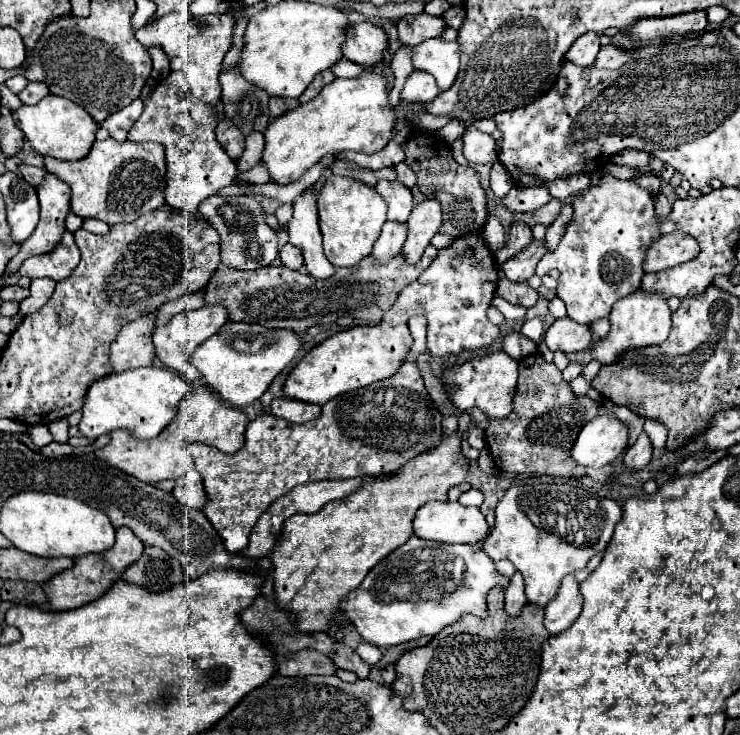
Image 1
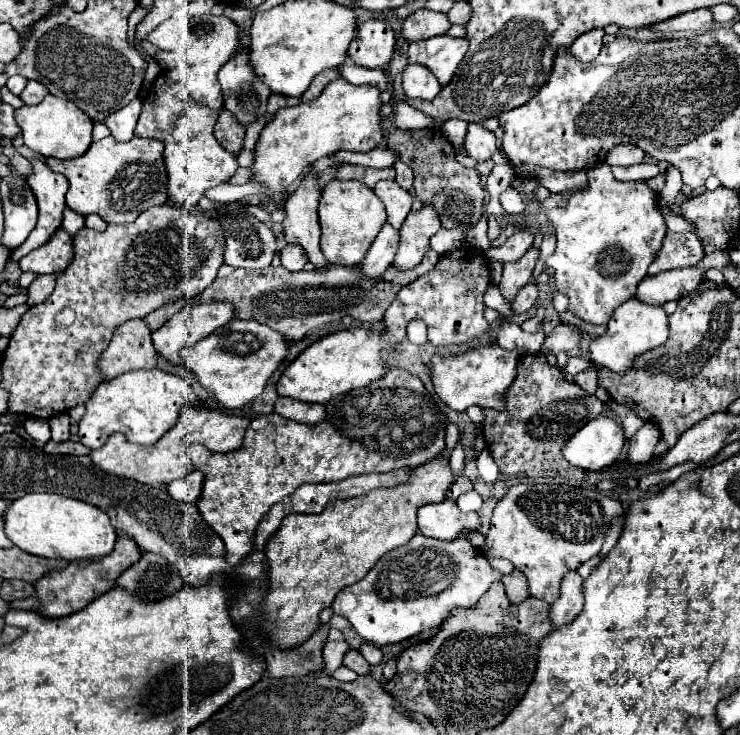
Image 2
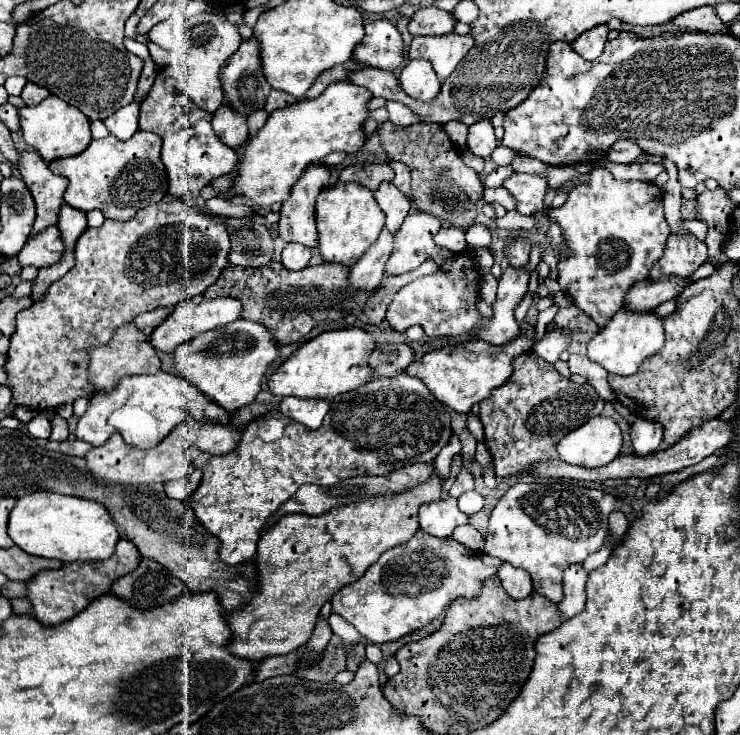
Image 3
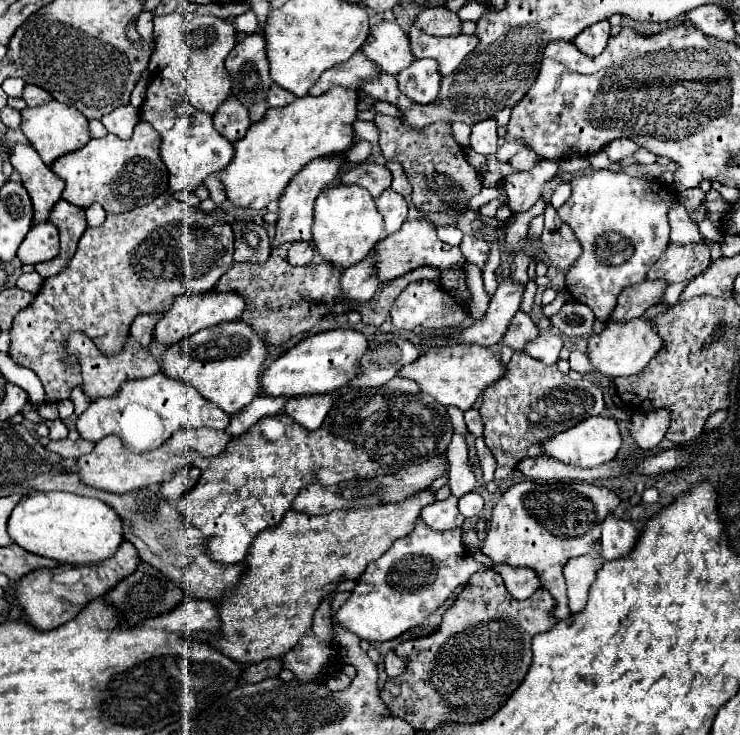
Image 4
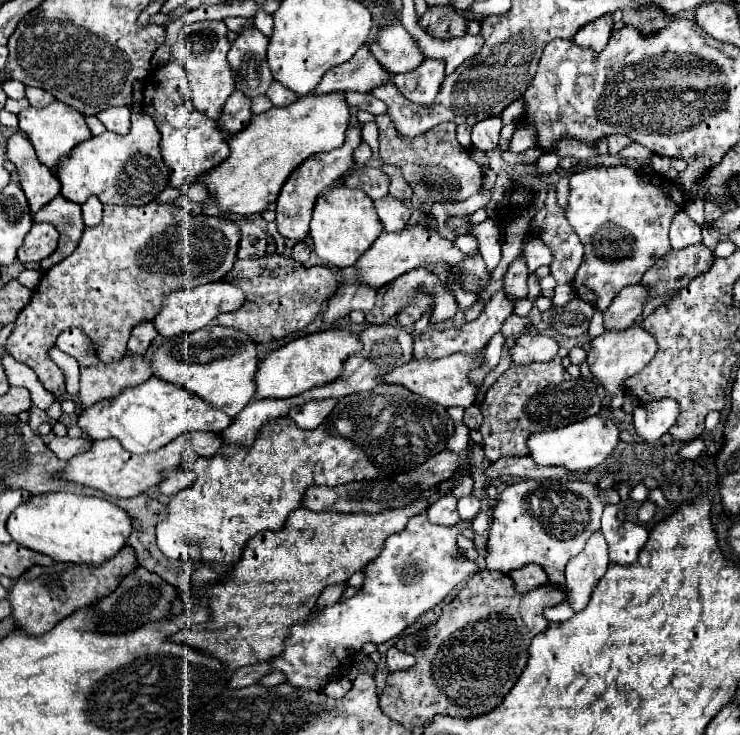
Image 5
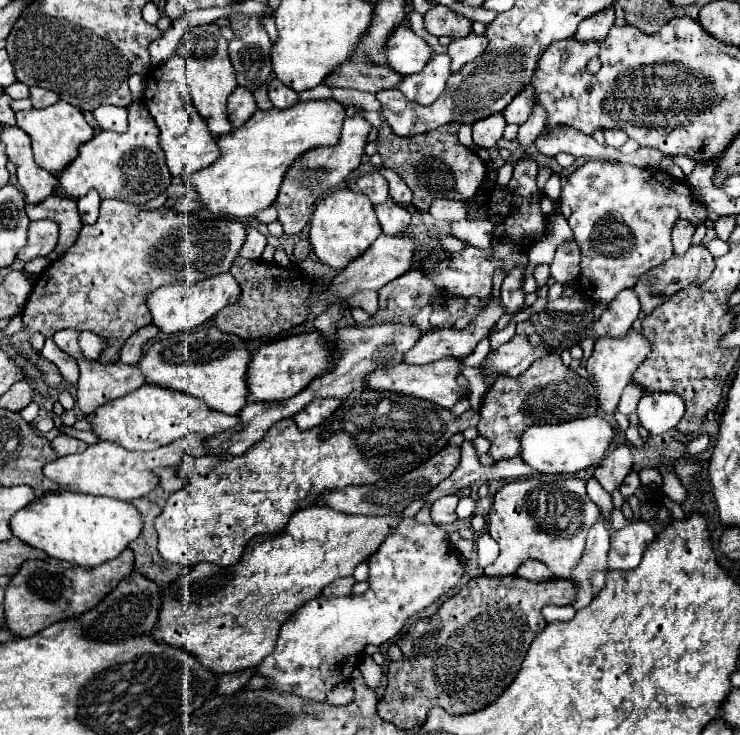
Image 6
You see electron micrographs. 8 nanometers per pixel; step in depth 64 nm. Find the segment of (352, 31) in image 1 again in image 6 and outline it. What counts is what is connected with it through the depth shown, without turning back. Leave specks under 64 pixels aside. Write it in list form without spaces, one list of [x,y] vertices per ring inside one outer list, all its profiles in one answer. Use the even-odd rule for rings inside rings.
[[[406,24],[396,28],[392,34],[392,44],[388,44],[388,60],[392,60],[390,68],[404,76],[422,72],[432,54],[432,46],[424,38],[416,36]]]

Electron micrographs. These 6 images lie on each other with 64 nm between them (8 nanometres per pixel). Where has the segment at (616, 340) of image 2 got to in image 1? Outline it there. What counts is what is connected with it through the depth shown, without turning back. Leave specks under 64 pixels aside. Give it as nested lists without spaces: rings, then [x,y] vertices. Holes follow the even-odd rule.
[[[634,292],[624,300],[618,300],[610,312],[610,332],[606,338],[592,346],[592,358],[600,364],[616,364],[626,350],[646,348],[662,344],[670,332],[670,310],[664,298],[648,296],[646,292]]]

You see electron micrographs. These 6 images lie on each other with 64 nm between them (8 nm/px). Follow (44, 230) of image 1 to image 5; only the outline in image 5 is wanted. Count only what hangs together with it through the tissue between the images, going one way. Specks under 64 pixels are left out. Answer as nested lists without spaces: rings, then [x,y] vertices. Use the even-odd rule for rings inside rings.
[[[16,132],[8,138],[6,156],[18,168],[20,186],[28,198],[32,212],[38,212],[44,204],[60,194],[58,178],[52,174],[52,170],[44,168],[44,164],[36,160],[34,148],[24,134]]]

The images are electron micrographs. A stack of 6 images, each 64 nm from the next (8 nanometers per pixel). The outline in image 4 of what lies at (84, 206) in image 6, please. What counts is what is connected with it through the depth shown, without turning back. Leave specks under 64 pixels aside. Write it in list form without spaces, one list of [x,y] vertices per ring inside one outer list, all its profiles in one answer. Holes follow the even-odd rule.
[[[96,202],[96,204],[90,204],[84,212],[86,212],[88,226],[100,226],[100,224],[104,222],[106,212],[104,212],[104,208],[100,208],[100,204],[98,204],[98,202]]]

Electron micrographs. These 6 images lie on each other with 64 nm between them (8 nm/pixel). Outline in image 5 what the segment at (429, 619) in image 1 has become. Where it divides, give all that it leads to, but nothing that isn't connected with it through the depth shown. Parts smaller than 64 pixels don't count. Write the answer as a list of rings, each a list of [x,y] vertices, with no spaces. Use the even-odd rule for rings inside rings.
[[[426,514],[414,516],[406,528],[398,534],[392,534],[382,552],[368,562],[364,574],[364,586],[360,594],[354,598],[348,598],[344,602],[336,602],[334,606],[326,606],[322,612],[312,610],[308,620],[302,624],[294,624],[290,628],[288,640],[284,642],[284,650],[274,658],[274,672],[284,672],[286,682],[294,688],[302,690],[314,690],[322,692],[332,678],[340,678],[350,670],[350,658],[362,650],[362,644],[372,642],[376,645],[384,643],[394,636],[398,636],[404,628],[408,628],[418,616],[432,610],[436,604],[446,598],[458,582],[462,582],[470,572],[474,572],[478,566],[468,560],[456,546],[456,534],[460,534],[460,528],[446,528],[436,526],[428,522]]]

